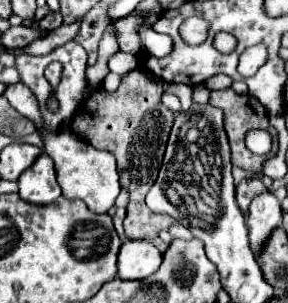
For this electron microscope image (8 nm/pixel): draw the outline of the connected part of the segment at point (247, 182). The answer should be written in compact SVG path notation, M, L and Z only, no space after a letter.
M249 177L249 179L243 179L239 185L237 185L237 203L241 207L243 213L247 213L247 207L251 203L251 199L255 195L259 195L261 191L265 191L265 185L259 177Z

